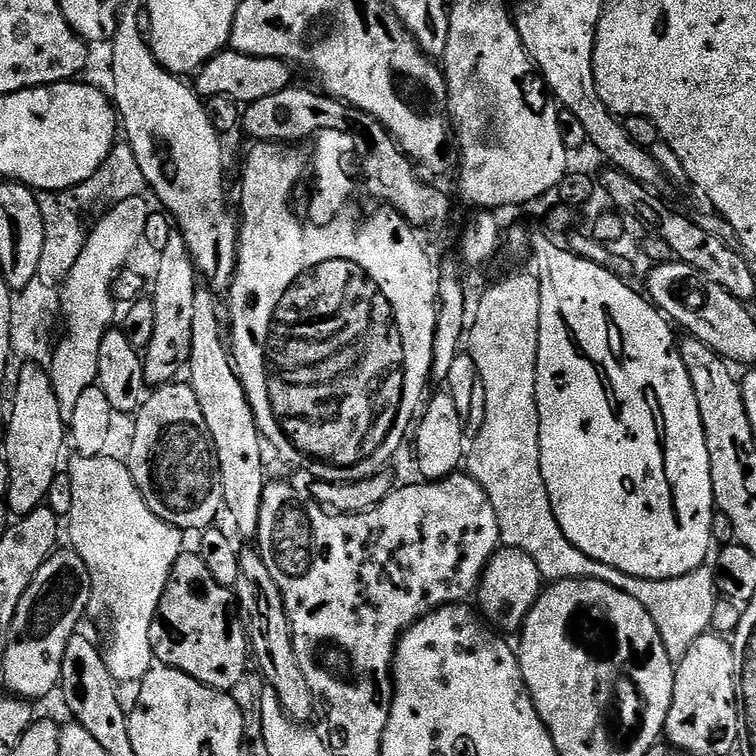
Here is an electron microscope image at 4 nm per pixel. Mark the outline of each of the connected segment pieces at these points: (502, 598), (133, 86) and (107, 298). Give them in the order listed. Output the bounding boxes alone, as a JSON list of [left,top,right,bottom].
[[478,546,542,634],[111,4,240,294],[50,196,150,418]]

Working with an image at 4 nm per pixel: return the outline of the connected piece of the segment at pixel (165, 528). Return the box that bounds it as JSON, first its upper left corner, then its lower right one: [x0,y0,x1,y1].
[66,454,185,678]

